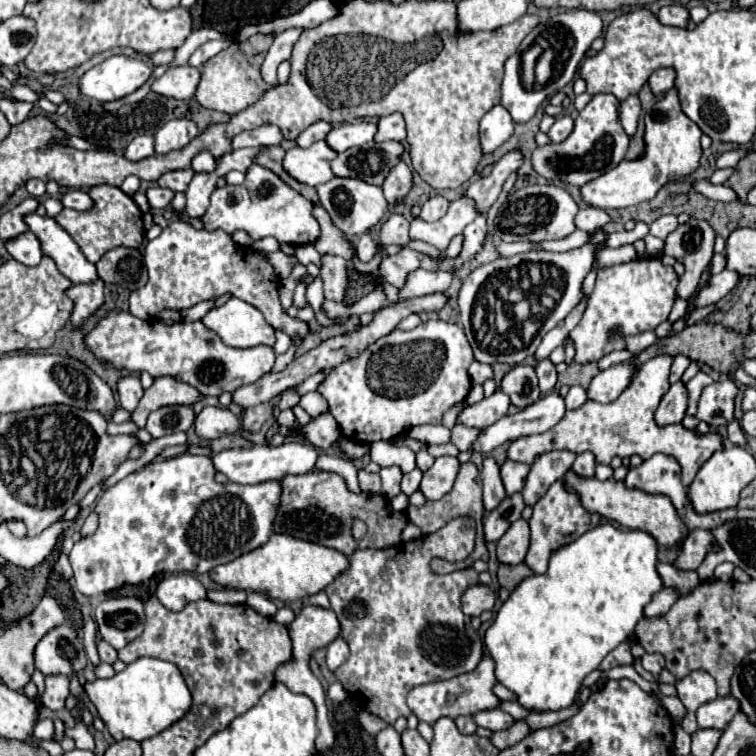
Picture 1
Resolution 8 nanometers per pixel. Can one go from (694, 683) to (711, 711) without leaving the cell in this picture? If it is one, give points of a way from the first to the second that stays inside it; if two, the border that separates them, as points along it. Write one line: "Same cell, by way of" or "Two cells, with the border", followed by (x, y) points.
Two cells, with the border (699, 728), (695, 717), (696, 710), (702, 704), (705, 704), (706, 702), (711, 702), (712, 700), (716, 700), (717, 697)

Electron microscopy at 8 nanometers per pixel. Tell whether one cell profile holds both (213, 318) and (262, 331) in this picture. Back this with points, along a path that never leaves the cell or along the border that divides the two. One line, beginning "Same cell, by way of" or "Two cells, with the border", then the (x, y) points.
Same cell, by way of (238, 322)

